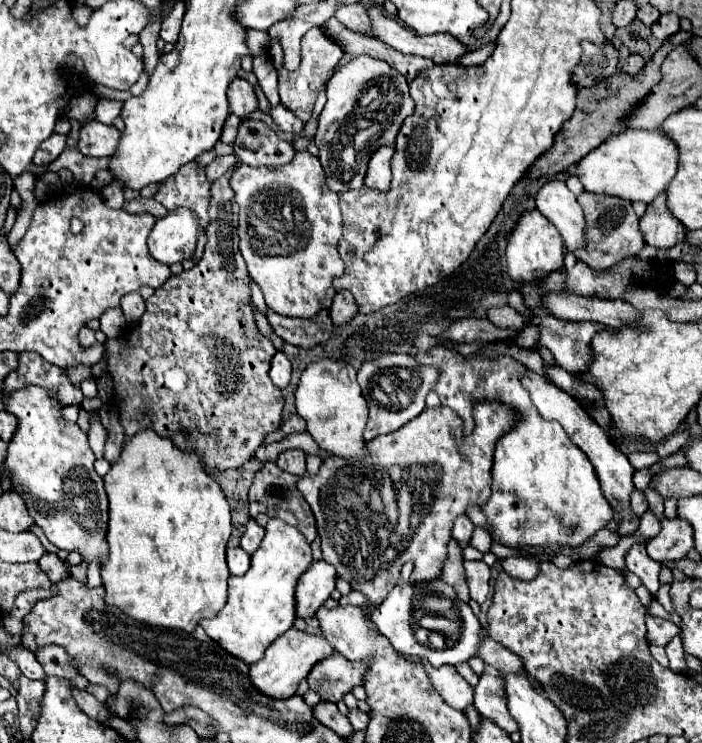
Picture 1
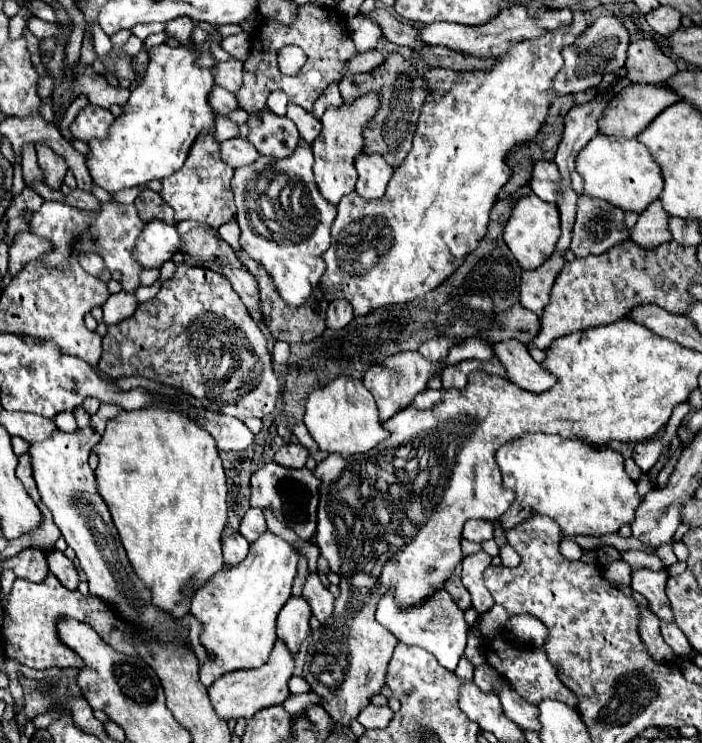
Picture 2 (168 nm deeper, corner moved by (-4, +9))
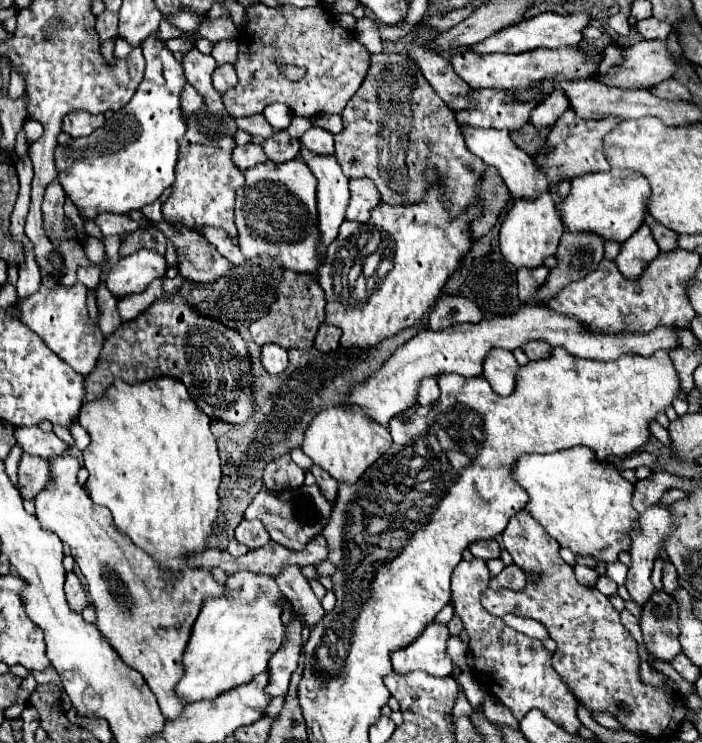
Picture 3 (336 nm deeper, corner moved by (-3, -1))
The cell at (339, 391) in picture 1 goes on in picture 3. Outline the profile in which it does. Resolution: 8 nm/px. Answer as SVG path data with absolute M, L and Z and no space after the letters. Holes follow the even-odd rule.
M330 407L320 411L310 427L306 429L306 437L302 443L302 451L314 461L314 465L322 467L330 473L338 483L356 483L358 477L392 445L390 431L374 421L370 421L358 407Z

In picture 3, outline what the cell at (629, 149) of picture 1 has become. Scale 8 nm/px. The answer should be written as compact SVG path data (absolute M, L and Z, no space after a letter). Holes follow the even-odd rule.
M612 169L608 173L590 173L572 181L570 195L560 203L558 213L566 231L586 231L602 237L604 241L624 243L640 225L650 197L648 181L630 169Z

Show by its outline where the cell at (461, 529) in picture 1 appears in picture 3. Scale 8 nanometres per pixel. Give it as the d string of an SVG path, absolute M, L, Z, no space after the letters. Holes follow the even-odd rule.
M492 539L492 541L476 541L470 545L470 553L482 561L488 561L492 557L498 557L500 555L500 547L498 543Z

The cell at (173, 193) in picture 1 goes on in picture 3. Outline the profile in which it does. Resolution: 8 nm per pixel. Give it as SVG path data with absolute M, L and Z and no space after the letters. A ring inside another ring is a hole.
M192 49L184 55L182 67L186 71L188 83L204 97L204 109L198 109L194 117L188 117L188 129L178 143L178 167L176 167L176 181L170 199L162 205L164 219L180 217L186 227L220 227L230 237L236 237L234 227L234 193L244 183L244 173L234 167L232 149L234 133L234 117L224 109L222 95L212 85L212 71L216 69L216 61L202 55L198 49Z

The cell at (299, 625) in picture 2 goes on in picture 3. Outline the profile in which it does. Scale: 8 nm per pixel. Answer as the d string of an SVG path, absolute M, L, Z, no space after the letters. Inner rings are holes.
M290 621L288 629L288 645L280 651L276 651L270 657L268 663L268 675L270 675L270 683L266 685L266 695L270 697L284 697L288 693L288 683L290 683L290 675L294 673L296 665L298 665L298 657L300 657L300 631L302 631L302 623L298 621Z

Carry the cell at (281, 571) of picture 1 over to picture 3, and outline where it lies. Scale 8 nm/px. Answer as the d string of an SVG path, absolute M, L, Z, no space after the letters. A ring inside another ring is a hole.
M240 571L228 577L226 583L232 589L228 597L204 601L182 657L184 675L178 681L176 691L178 699L186 705L216 699L226 689L250 683L258 673L266 671L268 659L282 643L282 609L276 605L276 599L282 593L274 583L274 577Z

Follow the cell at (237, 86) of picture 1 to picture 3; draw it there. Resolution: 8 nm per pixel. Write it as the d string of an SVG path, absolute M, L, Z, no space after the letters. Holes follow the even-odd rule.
M220 65L212 73L212 81L214 81L214 87L220 93L224 93L224 91L232 89L238 83L238 77L236 77L236 71L234 71L232 65Z

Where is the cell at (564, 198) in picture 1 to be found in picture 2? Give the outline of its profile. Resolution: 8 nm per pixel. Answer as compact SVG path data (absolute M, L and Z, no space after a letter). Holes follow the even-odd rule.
M535 161L529 185L539 199L557 205L557 195L561 193L561 175L553 161Z

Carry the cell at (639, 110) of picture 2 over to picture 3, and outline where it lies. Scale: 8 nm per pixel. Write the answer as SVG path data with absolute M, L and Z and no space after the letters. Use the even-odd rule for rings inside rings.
M568 109L558 121L556 127L550 131L550 135L546 137L544 147L538 151L538 155L534 155L532 159L538 163L538 167L542 167L542 171L546 171L546 181L548 187L562 181L562 179L576 179L578 175L588 175L594 171L610 171L610 165L602 153L602 137L606 133L610 133L610 129L620 123L618 119L580 119L572 109Z

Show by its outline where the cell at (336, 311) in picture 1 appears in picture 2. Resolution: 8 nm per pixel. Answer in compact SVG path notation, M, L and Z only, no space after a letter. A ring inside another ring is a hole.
M335 299L329 303L329 309L327 309L327 327L329 329L343 329L353 317L355 315L353 315L351 303L347 303L343 299Z

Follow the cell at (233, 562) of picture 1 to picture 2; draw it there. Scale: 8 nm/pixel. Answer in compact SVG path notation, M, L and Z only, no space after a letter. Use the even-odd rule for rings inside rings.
M235 533L223 541L223 557L225 557L225 567L235 567L239 565L249 553L249 543L241 533Z

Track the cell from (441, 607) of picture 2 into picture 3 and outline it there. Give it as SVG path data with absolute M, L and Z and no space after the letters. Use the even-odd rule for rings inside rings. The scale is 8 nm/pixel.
M430 623L414 643L392 653L394 673L404 675L420 669L434 677L452 675L452 659L446 653L448 637L446 625Z

